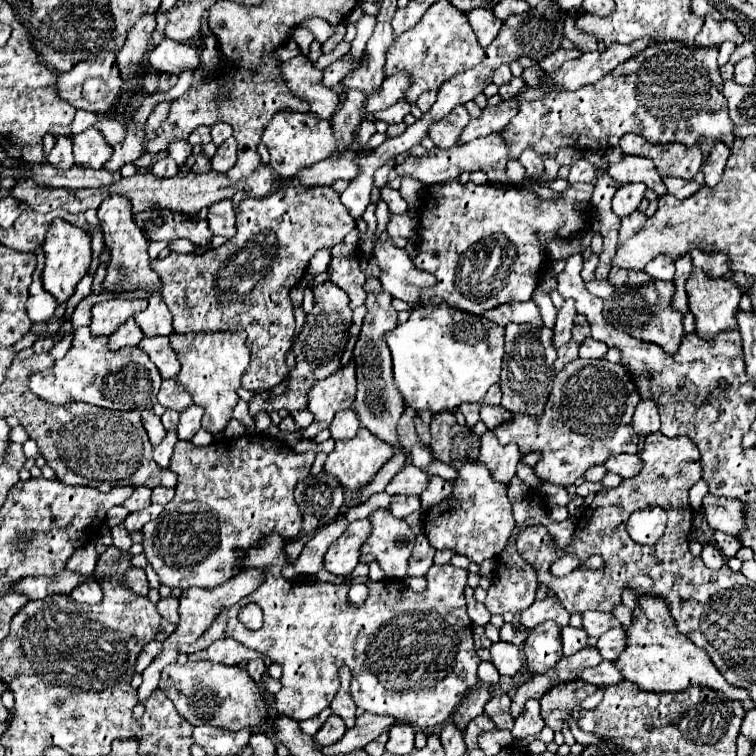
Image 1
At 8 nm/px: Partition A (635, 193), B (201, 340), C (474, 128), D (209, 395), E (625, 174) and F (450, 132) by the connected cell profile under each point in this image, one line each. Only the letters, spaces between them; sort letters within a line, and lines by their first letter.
A
B D
C
E
F

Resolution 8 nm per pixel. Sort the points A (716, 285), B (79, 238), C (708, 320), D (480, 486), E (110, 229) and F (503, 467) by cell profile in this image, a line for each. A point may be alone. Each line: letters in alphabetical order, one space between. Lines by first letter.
A C
B
D
E
F

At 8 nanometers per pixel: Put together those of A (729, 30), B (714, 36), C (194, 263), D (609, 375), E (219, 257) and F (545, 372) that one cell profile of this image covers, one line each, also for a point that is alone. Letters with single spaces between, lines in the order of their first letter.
A B
C E
D
F

